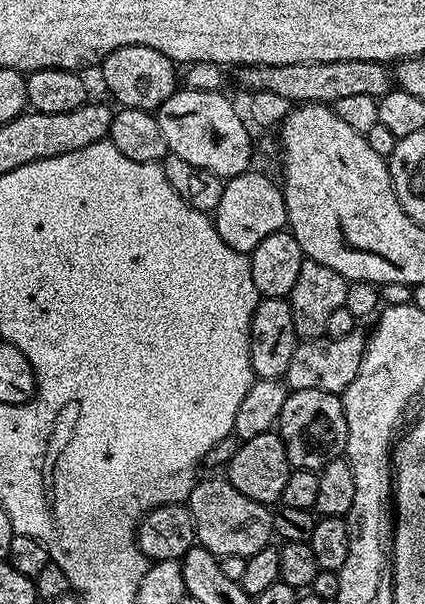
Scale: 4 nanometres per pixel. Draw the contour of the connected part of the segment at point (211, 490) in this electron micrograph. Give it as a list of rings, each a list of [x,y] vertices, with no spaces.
[[[224,477],[200,479],[192,488],[187,507],[196,524],[198,543],[218,558],[257,553],[268,547],[274,533],[270,509],[239,494]]]

